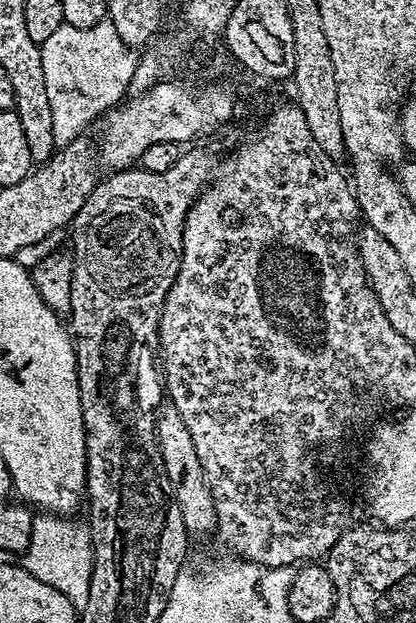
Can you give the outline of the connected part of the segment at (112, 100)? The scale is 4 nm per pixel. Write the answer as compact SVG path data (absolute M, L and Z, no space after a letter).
M103 21L88 27L88 33L82 33L82 51L42 51L42 64L44 65L44 89L48 89L48 105L52 109L52 137L54 138L55 148L66 147L73 139L79 138L83 134L82 131L90 122L97 120L103 113L111 108L116 108L123 102L124 96L129 92L130 82L132 81L132 73L136 69L139 56L120 39L120 34L117 33L112 23Z

